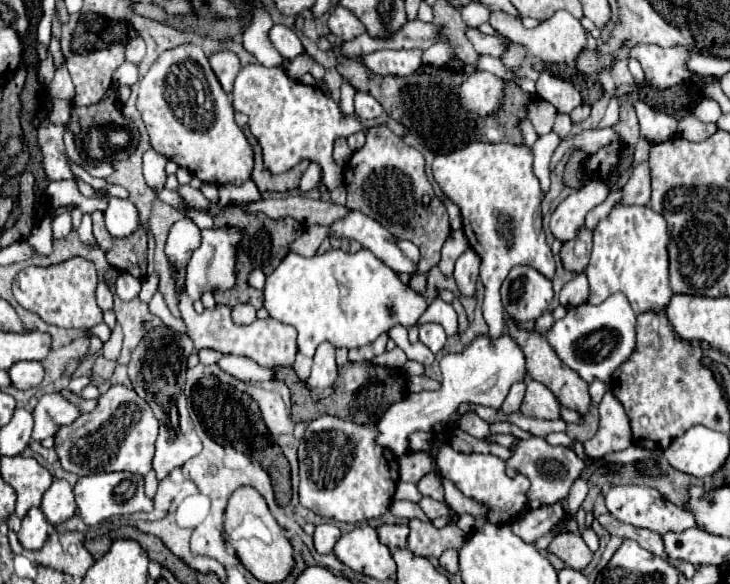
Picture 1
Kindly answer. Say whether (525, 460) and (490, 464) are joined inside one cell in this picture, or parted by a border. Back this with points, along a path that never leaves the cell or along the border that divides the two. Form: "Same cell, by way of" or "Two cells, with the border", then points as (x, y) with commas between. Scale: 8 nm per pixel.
Two cells, with the border (507, 460), (507, 470), (510, 475), (515, 475), (519, 471), (530, 480), (530, 488), (526, 495), (528, 510)

